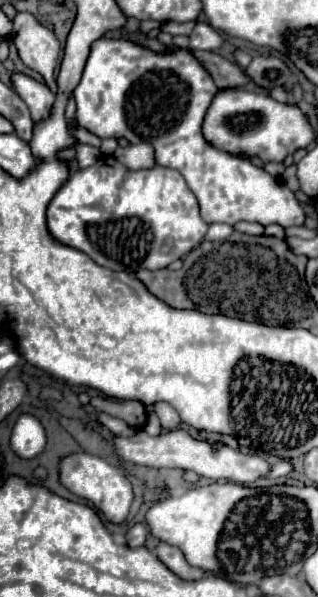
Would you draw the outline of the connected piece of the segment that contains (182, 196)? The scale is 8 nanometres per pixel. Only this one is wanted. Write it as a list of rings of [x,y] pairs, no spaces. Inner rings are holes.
[[[116,157],[88,169],[72,167],[70,179],[50,201],[48,223],[60,243],[84,251],[106,269],[124,273],[164,269],[202,243],[208,231],[194,193],[176,169],[130,171]]]

